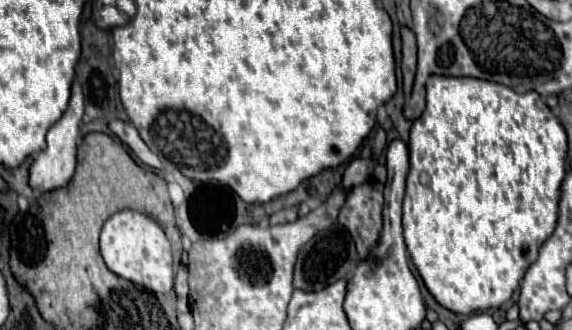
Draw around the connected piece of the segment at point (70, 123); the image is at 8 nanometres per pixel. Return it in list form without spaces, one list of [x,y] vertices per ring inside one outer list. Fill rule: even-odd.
[[[74,79],[72,85],[72,95],[70,95],[70,105],[66,109],[66,113],[50,127],[48,131],[48,147],[44,151],[38,153],[38,157],[34,159],[32,167],[30,167],[30,185],[32,189],[40,189],[40,191],[52,191],[58,187],[64,187],[72,175],[74,175],[74,167],[76,167],[76,141],[78,141],[78,125],[82,121],[84,115],[84,97],[82,97],[82,89],[78,85],[78,79]]]

